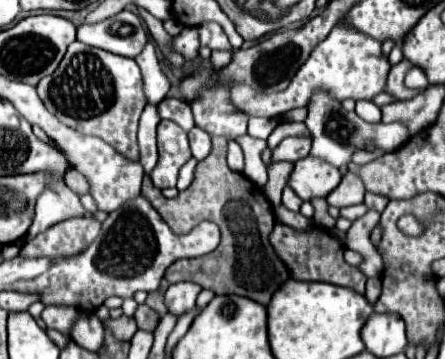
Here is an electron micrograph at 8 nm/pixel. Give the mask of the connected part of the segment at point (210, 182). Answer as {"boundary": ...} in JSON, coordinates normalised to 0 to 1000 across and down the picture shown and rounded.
{"boundary":[[[476,382],[476,421],[440,460],[431,515],[404,532],[391,554],[373,554],[364,532],[355,532],[337,499],[324,493],[319,538],[391,643],[413,643],[413,616],[422,616],[422,604],[472,610],[499,643],[499,671],[485,699],[445,721],[404,721],[387,733],[373,749],[369,777],[378,788],[427,777],[485,822],[539,822],[584,850],[602,850],[611,822],[638,783],[656,777],[656,766],[602,666],[616,638],[611,571],[593,549],[589,526],[508,460],[508,398],[512,387]]]}

